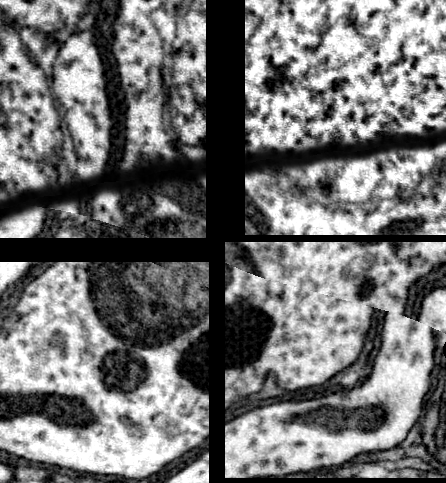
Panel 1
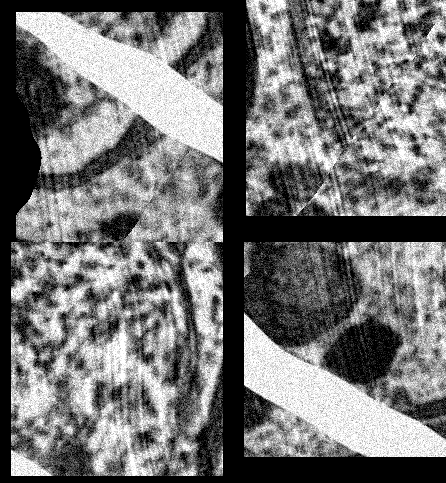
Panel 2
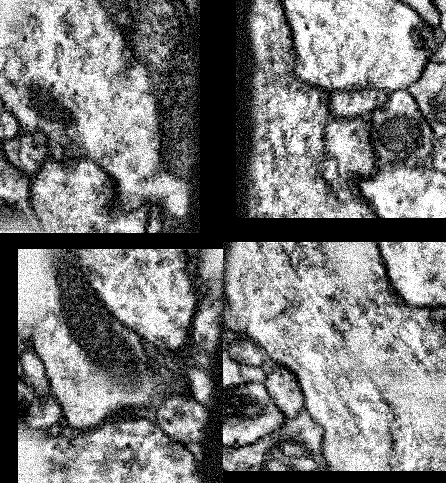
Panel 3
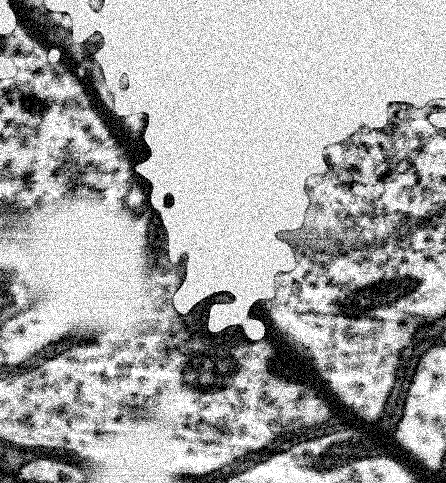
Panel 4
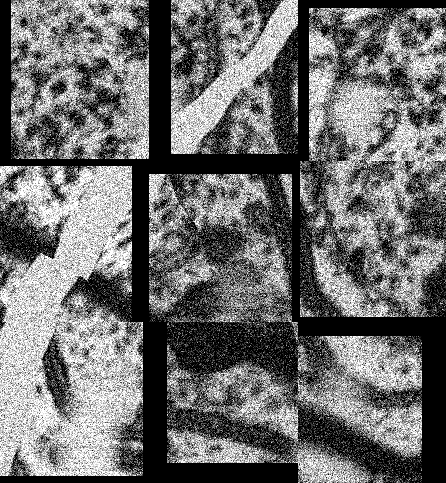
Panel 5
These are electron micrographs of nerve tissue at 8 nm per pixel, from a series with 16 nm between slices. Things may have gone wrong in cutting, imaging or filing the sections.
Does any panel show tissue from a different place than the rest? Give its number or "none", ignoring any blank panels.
3

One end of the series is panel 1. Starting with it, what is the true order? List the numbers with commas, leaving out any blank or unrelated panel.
1, 2, 5, 4

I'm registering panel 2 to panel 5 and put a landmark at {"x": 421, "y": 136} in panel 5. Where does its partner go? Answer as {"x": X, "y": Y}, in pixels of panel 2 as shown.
{"x": 101, "y": 354}

